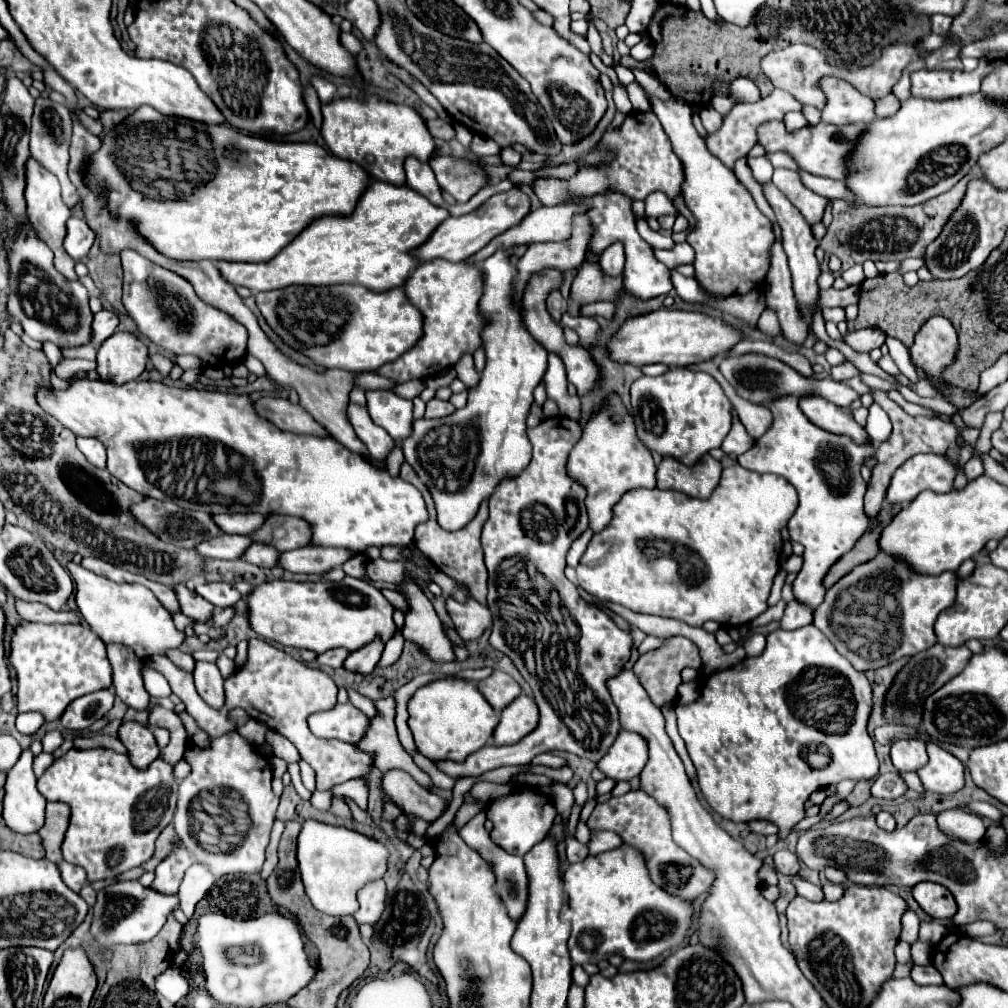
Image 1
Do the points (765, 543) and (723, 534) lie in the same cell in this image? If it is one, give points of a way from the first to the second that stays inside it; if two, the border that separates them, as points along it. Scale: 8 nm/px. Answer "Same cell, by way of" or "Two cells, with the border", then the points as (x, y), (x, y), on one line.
Same cell, by way of (743, 552)

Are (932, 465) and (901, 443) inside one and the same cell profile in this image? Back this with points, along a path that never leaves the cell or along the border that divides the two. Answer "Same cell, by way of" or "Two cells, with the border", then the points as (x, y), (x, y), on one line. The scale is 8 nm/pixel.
Two cells, with the border (885, 503), (886, 492), (888, 491), (892, 476), (902, 464), (905, 464), (910, 458), (918, 454), (937, 453), (938, 456), (945, 454)

